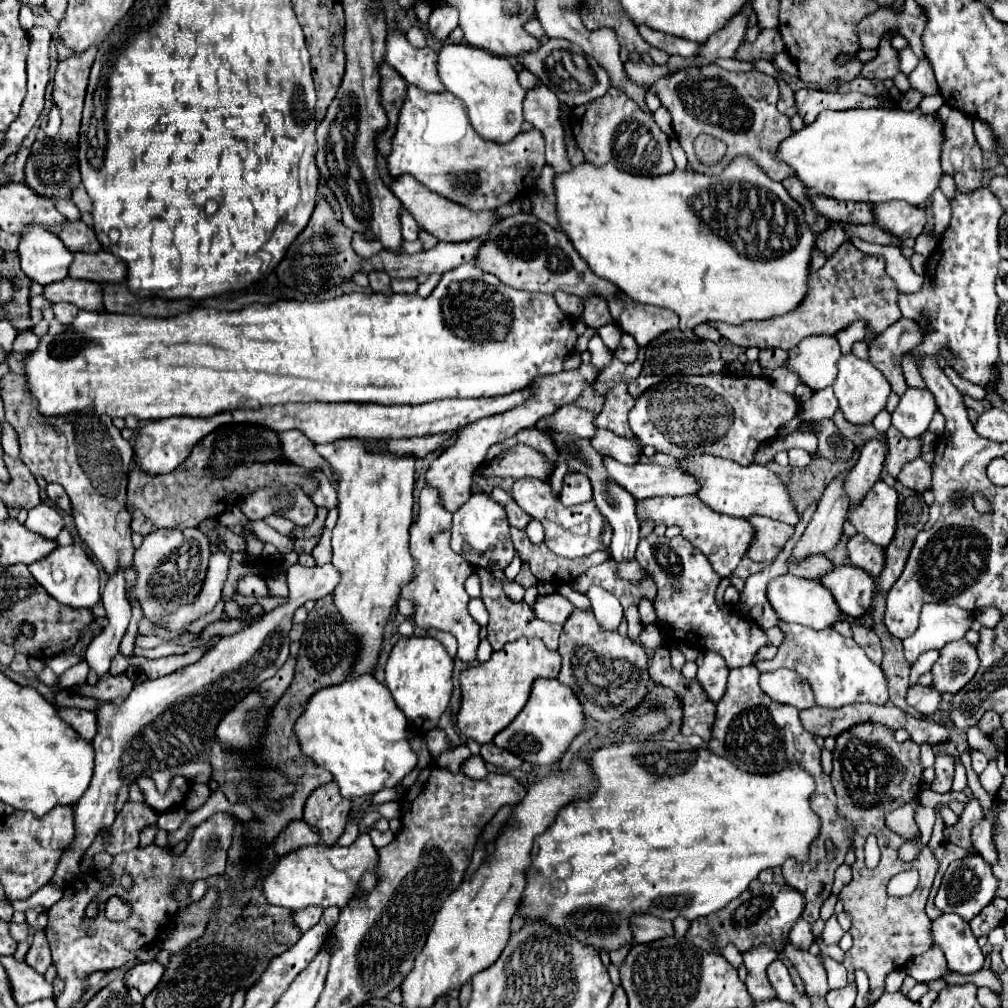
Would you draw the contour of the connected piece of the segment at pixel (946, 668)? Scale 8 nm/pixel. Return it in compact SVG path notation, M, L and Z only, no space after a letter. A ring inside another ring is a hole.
M964 639L940 649L940 659L932 667L932 687L938 691L960 691L978 671L978 655Z

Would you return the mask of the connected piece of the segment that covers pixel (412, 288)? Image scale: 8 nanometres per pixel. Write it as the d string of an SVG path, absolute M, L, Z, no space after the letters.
M402 279L402 281L392 281L392 291L394 293L416 293L416 287L418 287L418 281L416 279Z

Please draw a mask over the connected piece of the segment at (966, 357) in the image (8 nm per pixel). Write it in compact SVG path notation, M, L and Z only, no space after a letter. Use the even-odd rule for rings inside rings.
M986 187L972 191L972 193L962 193L956 189L956 197L950 201L952 209L952 223L946 229L938 251L934 251L928 257L926 263L926 273L924 273L924 287L916 295L900 295L900 311L904 317L914 319L920 325L920 331L924 333L922 343L912 351L912 355L938 355L942 347L948 347L954 355L956 361L946 361L938 357L940 367L952 365L960 377L964 377L970 383L976 385L988 385L990 383L990 365L998 361L998 333L996 333L996 311L1000 305L1000 299L994 291L994 281L996 281L996 271L1000 263L996 239L998 239L998 219L1004 213L1000 203L996 203L996 197L992 191Z

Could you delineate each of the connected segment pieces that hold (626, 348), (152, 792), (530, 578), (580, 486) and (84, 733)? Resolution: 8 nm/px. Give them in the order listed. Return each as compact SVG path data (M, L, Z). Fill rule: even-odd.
M624 333L622 335L622 341L620 341L620 345L618 345L618 349L616 349L614 355L620 361L624 361L624 363L632 363L636 359L636 353L638 353L638 345L636 345L634 337L628 335L628 333Z
M144 777L136 779L136 785L140 787L140 791L142 791L142 795L144 795L144 803L146 803L148 807L152 807L154 811L158 811L158 813L170 811L172 807L176 807L176 805L180 805L180 803L184 801L186 789L180 787L180 783L182 783L180 779L174 779L174 781L172 781L172 787L168 787L166 793L158 793L158 791L156 791L156 785L152 783L152 779L144 779Z
M522 563L522 569L520 569L520 573L516 575L516 579L514 579L514 581L520 581L524 587L534 585L536 577L532 575L532 571L530 571L530 565L528 565L528 563Z
M574 473L564 477L564 487L560 493L560 503L564 507L580 505L592 499L592 485L584 473Z
M60 707L58 715L66 721L84 741L92 741L96 735L96 715L78 707Z

